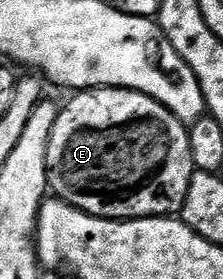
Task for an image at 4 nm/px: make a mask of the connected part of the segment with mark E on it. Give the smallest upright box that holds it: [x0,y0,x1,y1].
[47,89,196,221]

